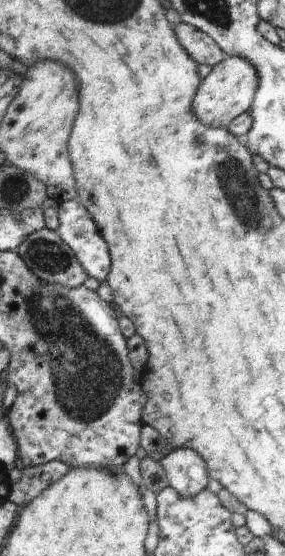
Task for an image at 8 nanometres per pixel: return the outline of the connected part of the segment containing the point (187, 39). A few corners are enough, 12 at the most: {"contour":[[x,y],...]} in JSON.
{"contour":[[182,21],[174,25],[181,45],[216,68],[230,58],[206,31]]}

